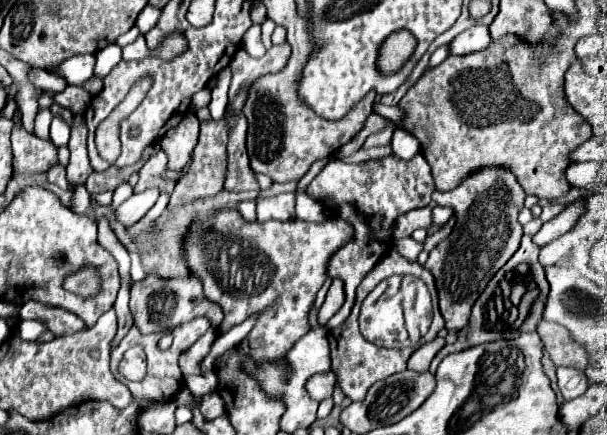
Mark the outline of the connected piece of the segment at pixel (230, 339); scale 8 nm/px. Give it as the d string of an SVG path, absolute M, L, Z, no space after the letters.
M253 314L250 318L242 322L242 324L233 327L230 331L219 336L215 340L211 347L211 351L201 364L202 375L214 369L214 361L217 357L223 355L247 336L248 332L250 332L256 323L257 318L258 314Z

